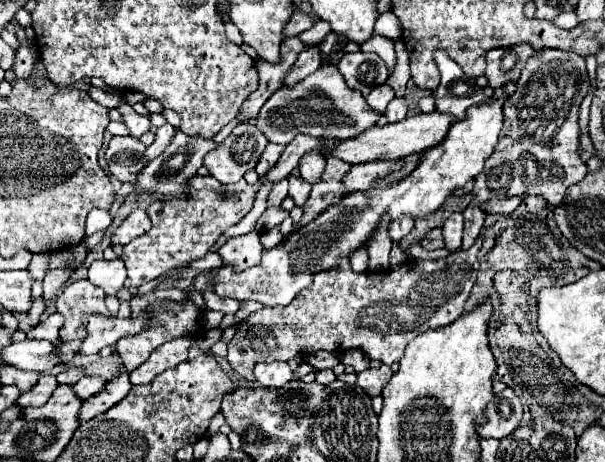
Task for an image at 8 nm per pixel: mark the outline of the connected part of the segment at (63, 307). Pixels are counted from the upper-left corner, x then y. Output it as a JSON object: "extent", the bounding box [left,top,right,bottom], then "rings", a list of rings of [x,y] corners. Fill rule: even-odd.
{"extent":[55,279,109,343],"rings":[[[77,279],[75,283],[67,285],[63,293],[57,297],[55,309],[65,317],[65,323],[59,331],[61,339],[65,343],[83,339],[85,329],[81,327],[81,317],[87,313],[105,313],[109,315],[105,307],[105,293],[101,287],[95,287],[89,279]]]}

